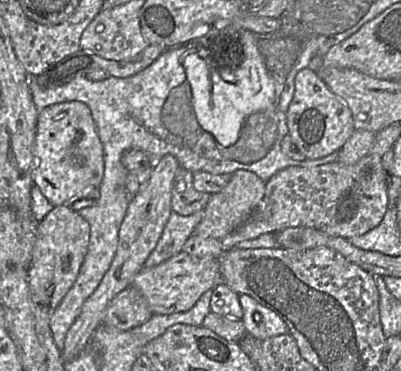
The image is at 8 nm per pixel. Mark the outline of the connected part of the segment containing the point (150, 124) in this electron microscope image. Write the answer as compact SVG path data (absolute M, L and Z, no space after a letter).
M220 35L213 41L213 46L193 52L185 46L169 48L151 65L124 78L109 76L93 81L86 76L76 76L61 86L44 88L37 83L37 76L27 74L32 100L38 110L66 101L83 102L90 108L104 153L99 198L93 206L78 211L90 226L87 253L74 284L49 320L58 349L62 350L69 328L84 302L98 287L117 249L119 229L131 199L126 188L128 170L121 162L123 153L129 149L147 151L147 146L154 146L157 138L184 149L187 154L192 154L190 156L213 152L217 144L227 147L237 141L246 116L273 106L275 88L267 92L263 89L241 90L237 84L225 80L225 77L235 77L236 70L231 67L230 39Z

